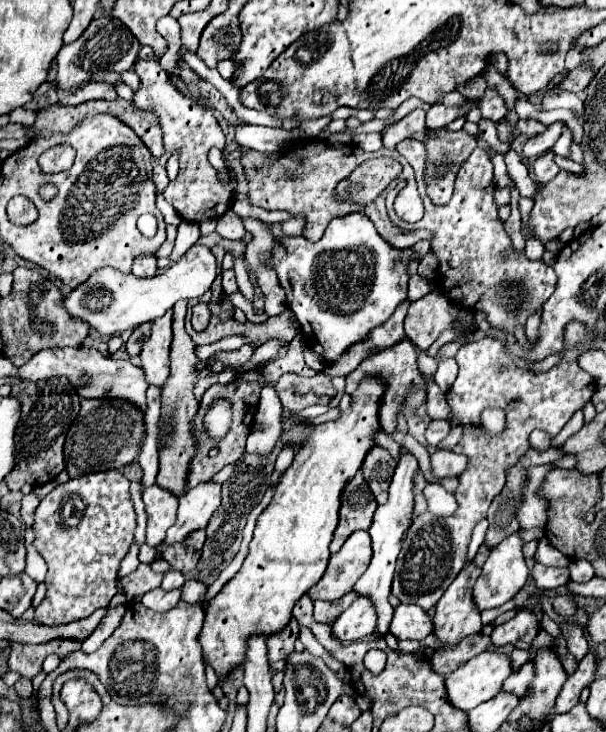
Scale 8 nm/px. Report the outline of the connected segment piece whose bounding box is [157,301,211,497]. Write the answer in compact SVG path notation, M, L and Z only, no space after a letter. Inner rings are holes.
M187 301L175 303L173 311L173 343L171 343L171 375L165 381L163 387L163 405L161 411L167 415L171 413L171 421L173 421L173 435L169 437L167 445L161 447L161 455L159 455L159 475L157 475L157 485L165 487L165 491L173 491L173 495L181 497L185 493L185 475L189 475L189 459L193 459L195 451L195 427L193 427L193 417L199 409L199 401L193 397L193 383L197 379L209 377L209 367L203 371L195 371L195 363L199 361L195 357L195 343L189 339L189 335L185 333L185 309L187 309Z

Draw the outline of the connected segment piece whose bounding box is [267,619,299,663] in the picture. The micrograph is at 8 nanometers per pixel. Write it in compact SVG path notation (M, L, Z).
M291 619L285 629L281 629L277 635L269 635L267 637L267 647L269 647L269 661L279 661L285 659L287 655L291 655L293 645L297 641L299 635L299 625L295 619Z

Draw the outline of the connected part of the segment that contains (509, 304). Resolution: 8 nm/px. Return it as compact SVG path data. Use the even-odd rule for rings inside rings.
M405 139L395 147L415 169L415 181L419 195L425 205L425 215L421 221L409 225L403 223L393 211L393 199L401 187L395 187L387 193L387 213L389 219L401 229L429 229L435 233L433 251L439 257L439 283L449 281L447 297L459 301L465 309L485 311L491 327L513 331L517 323L525 323L533 311L539 311L541 305L549 299L551 267L543 261L529 261L525 253L517 255L511 247L503 223L497 217L497 203L493 199L495 181L493 181L493 163L489 161L485 149L477 147L469 159L461 165L454 183L451 201L443 207L437 207L425 195L425 145L421 141ZM511 247L509 259L503 259L503 253ZM543 271L543 273L541 273Z

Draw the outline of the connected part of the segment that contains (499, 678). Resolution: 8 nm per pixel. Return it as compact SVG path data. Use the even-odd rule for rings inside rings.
M481 653L473 659L469 659L465 665L461 665L457 671L453 671L451 675L445 677L445 691L447 691L447 699L449 703L453 703L453 707L461 709L461 711L471 711L473 707L477 707L479 703L489 701L493 695L497 695L501 691L501 683L511 675L511 661L505 653Z

